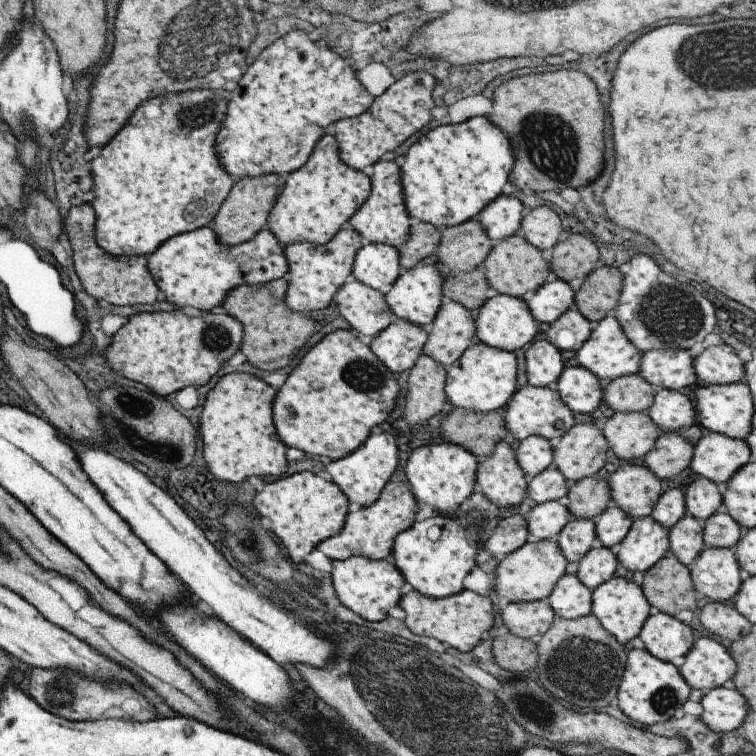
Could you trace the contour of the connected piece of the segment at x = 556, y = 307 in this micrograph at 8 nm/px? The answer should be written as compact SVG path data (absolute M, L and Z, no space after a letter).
M557 279L554 282L545 282L542 288L524 299L536 322L548 322L551 325L567 310L575 308L575 296L576 292L570 288L568 282Z

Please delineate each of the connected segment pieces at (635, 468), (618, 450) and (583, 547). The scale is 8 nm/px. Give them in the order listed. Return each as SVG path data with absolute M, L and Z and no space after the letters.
M625 464L608 478L612 504L637 519L652 514L663 493L660 478L645 464Z
M646 411L614 413L603 429L610 450L623 461L644 458L661 433Z
M570 519L554 539L562 548L562 554L568 562L582 560L593 546L598 545L594 519Z

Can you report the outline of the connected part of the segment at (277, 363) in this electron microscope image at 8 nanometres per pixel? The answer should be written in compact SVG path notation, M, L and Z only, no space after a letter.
M285 277L261 285L240 285L230 291L223 302L228 315L234 316L244 326L244 338L239 351L264 374L288 366L316 333L315 322L310 315L288 308L285 302L286 288L288 284Z

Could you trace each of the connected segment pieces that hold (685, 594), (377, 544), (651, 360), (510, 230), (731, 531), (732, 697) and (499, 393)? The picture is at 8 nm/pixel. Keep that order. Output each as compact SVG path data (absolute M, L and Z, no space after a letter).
M672 554L658 560L645 572L641 590L651 606L672 616L683 610L694 612L698 608L690 567Z
M390 479L386 488L382 490L380 498L374 504L362 507L356 512L349 512L344 528L336 536L331 536L328 540L318 544L317 549L324 556L337 561L354 556L364 556L370 560L384 560L392 554L396 536L414 526L418 511L418 500L414 498L410 484Z
M658 349L642 355L640 376L658 389L682 390L698 381L688 349Z
M501 194L483 208L476 219L482 224L486 236L495 243L519 234L524 213L524 205L514 194Z
M723 509L714 513L705 521L704 525L704 544L707 547L722 548L734 546L742 538L740 524L724 512Z
M723 685L705 692L700 704L704 708L702 721L712 732L730 732L739 728L748 712L744 696Z
M476 341L447 369L444 386L447 400L458 408L472 412L487 413L502 410L517 391L517 367L514 351L494 348Z

